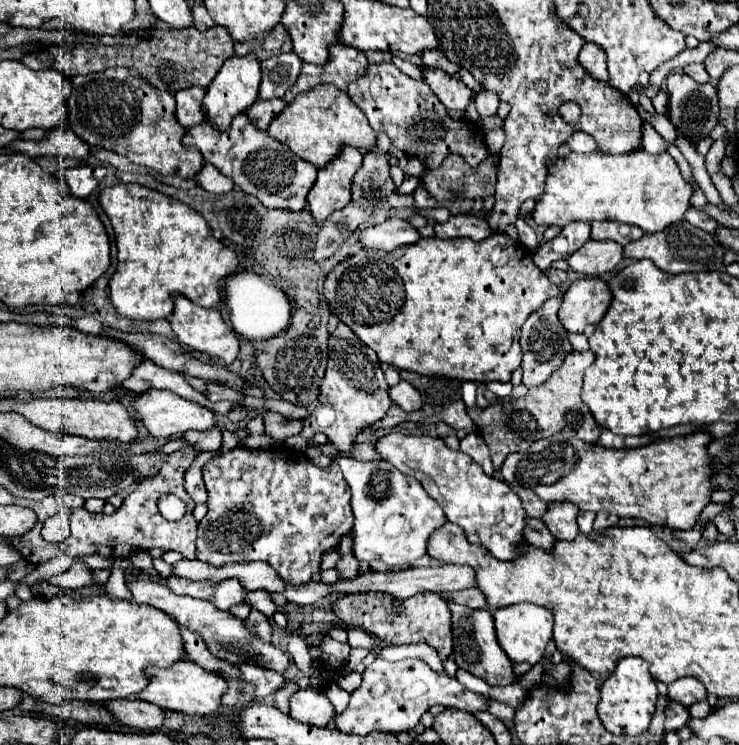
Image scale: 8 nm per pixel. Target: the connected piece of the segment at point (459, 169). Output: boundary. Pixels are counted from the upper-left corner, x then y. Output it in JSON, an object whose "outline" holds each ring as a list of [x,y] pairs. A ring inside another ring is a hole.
{"outline":[[[488,151],[488,157],[478,165],[470,167],[460,155],[450,155],[442,167],[424,173],[426,189],[438,199],[448,201],[452,195],[466,195],[466,199],[494,195],[498,169],[498,153]]]}

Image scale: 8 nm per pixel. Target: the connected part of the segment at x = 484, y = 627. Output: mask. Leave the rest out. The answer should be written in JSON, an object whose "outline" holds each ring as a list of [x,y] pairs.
{"outline":[[[448,603],[452,611],[452,631],[454,631],[454,659],[458,669],[464,669],[480,679],[484,679],[488,685],[512,685],[516,683],[516,675],[512,671],[512,661],[506,657],[506,653],[500,649],[496,641],[494,621],[492,613],[488,609],[476,611],[464,605]]]}

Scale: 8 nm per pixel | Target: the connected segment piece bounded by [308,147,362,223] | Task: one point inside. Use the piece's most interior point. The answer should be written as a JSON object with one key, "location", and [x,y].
{"location":[331,192]}

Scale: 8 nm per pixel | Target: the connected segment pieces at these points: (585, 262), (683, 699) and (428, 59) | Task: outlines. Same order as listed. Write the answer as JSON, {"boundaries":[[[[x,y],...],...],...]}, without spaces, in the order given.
{"boundaries":[[[[586,241],[584,247],[574,251],[568,257],[572,271],[578,271],[586,277],[596,277],[600,273],[612,271],[624,257],[624,247],[614,241]]],[[[682,677],[682,679],[668,685],[668,697],[682,703],[682,705],[686,705],[686,707],[690,707],[696,701],[706,699],[706,689],[698,679]]],[[[440,47],[438,49],[426,49],[426,51],[422,51],[422,63],[426,67],[432,67],[432,69],[444,69],[450,75],[454,75],[454,73],[460,71],[460,65],[450,63],[448,57],[442,55],[442,49]]]]}

